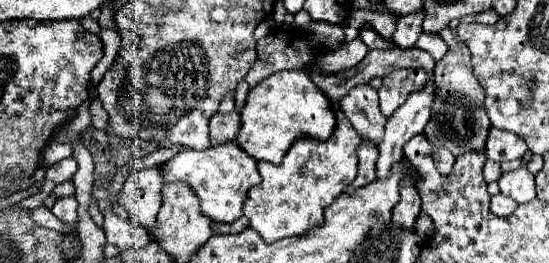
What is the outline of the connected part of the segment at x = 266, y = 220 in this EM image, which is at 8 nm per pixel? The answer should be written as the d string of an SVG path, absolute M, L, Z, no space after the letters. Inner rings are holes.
M336 108L336 112L340 114L340 124L336 124L334 134L328 140L322 142L314 138L298 138L286 152L282 164L276 166L264 161L258 162L262 182L248 190L244 216L248 216L250 228L260 232L266 244L286 236L302 236L306 230L322 224L324 208L342 194L350 180L354 180L358 164L356 150L362 138L344 116L344 112L340 108Z

